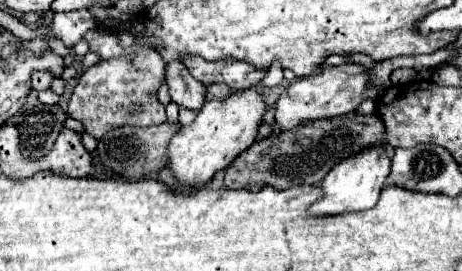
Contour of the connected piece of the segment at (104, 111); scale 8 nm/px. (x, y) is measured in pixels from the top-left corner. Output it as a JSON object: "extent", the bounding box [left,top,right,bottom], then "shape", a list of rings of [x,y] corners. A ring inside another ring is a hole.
{"extent":[68,48,166,138],"shape":[[[140,48],[134,56],[120,56],[100,60],[90,66],[82,76],[68,102],[68,114],[86,126],[94,138],[102,138],[108,130],[118,126],[152,126],[166,122],[164,104],[158,102],[156,92],[164,80],[166,64],[152,48]]]}

